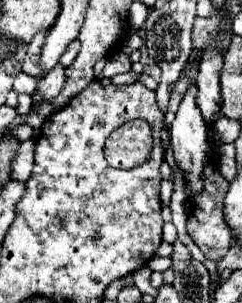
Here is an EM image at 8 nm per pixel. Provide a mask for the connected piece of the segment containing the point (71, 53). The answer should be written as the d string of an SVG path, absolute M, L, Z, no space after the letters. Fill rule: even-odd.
M76 39L76 41L72 41L72 43L68 45L68 49L66 49L66 53L64 53L64 57L62 57L62 61L60 61L60 63L62 63L64 67L72 65L72 61L74 61L74 59L78 57L78 53L80 53L80 47L82 47L82 45L80 45L80 41L78 41L78 39Z

